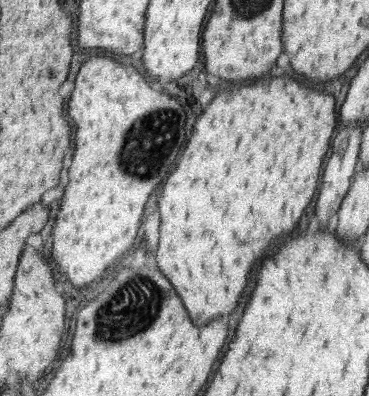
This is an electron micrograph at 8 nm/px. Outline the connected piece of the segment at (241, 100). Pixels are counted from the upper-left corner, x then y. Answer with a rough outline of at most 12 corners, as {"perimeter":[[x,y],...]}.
{"perimeter":[[281,77],[199,117],[157,257],[233,313],[315,195],[333,97]]}

